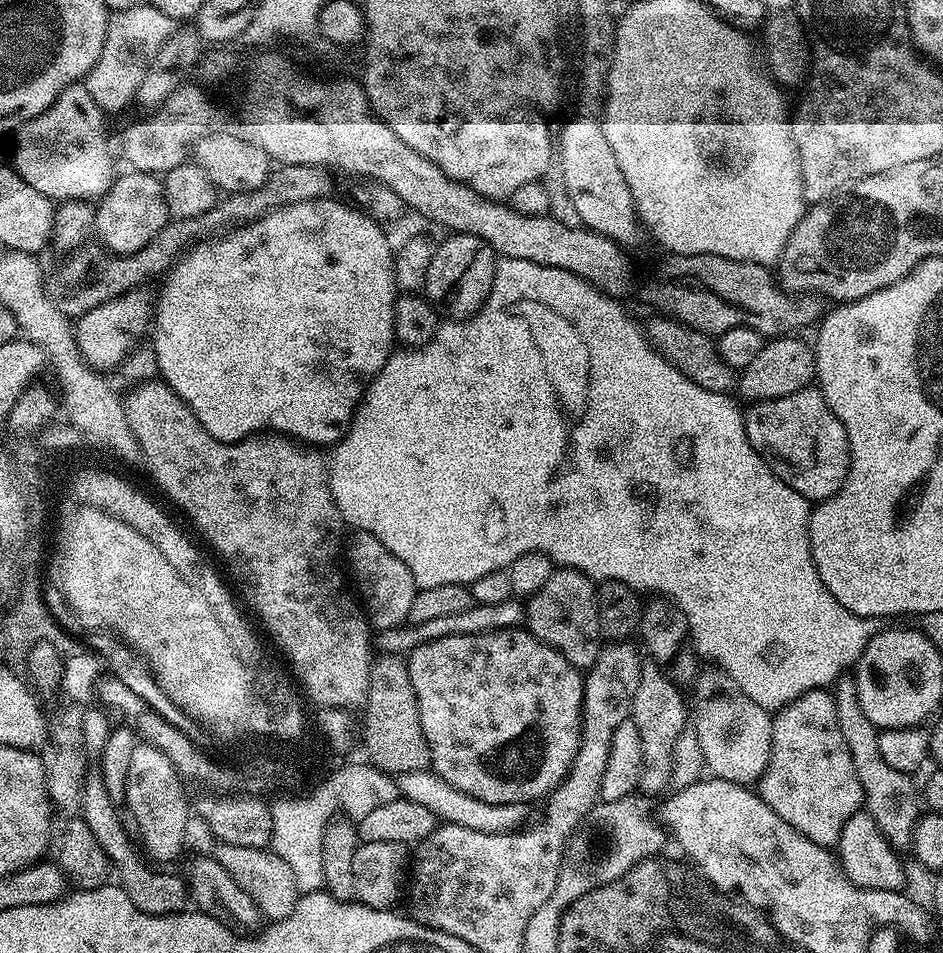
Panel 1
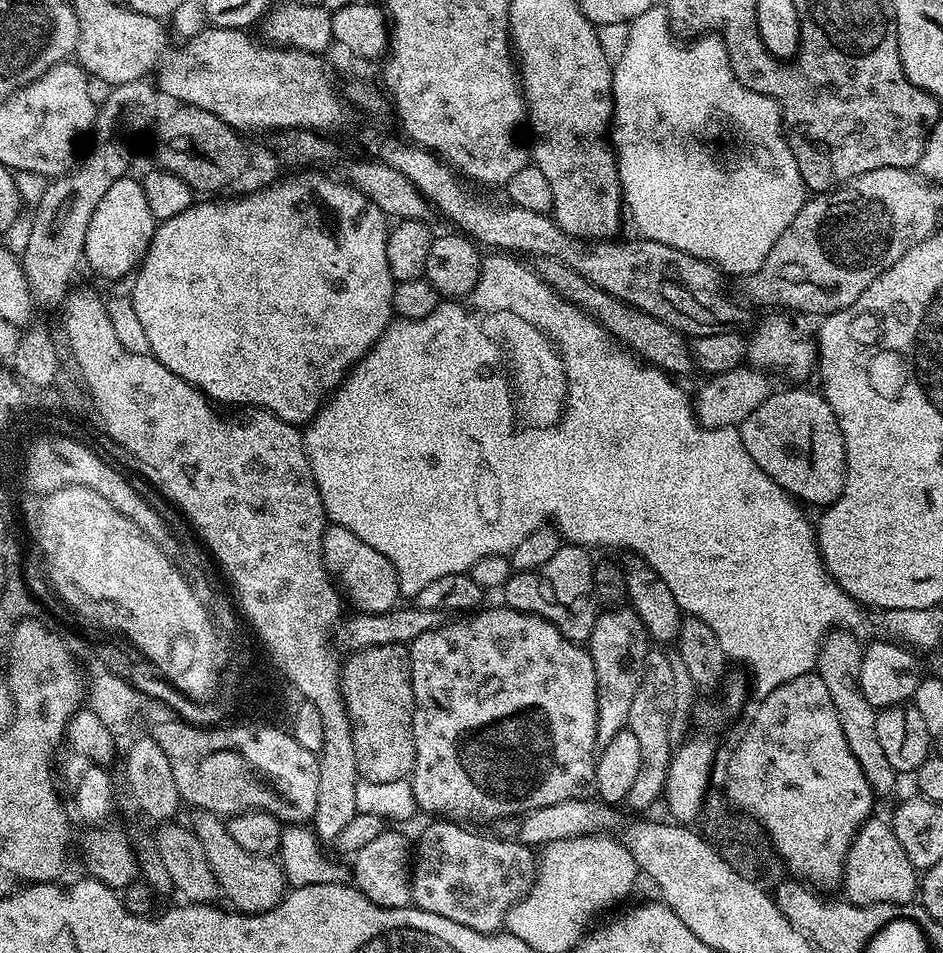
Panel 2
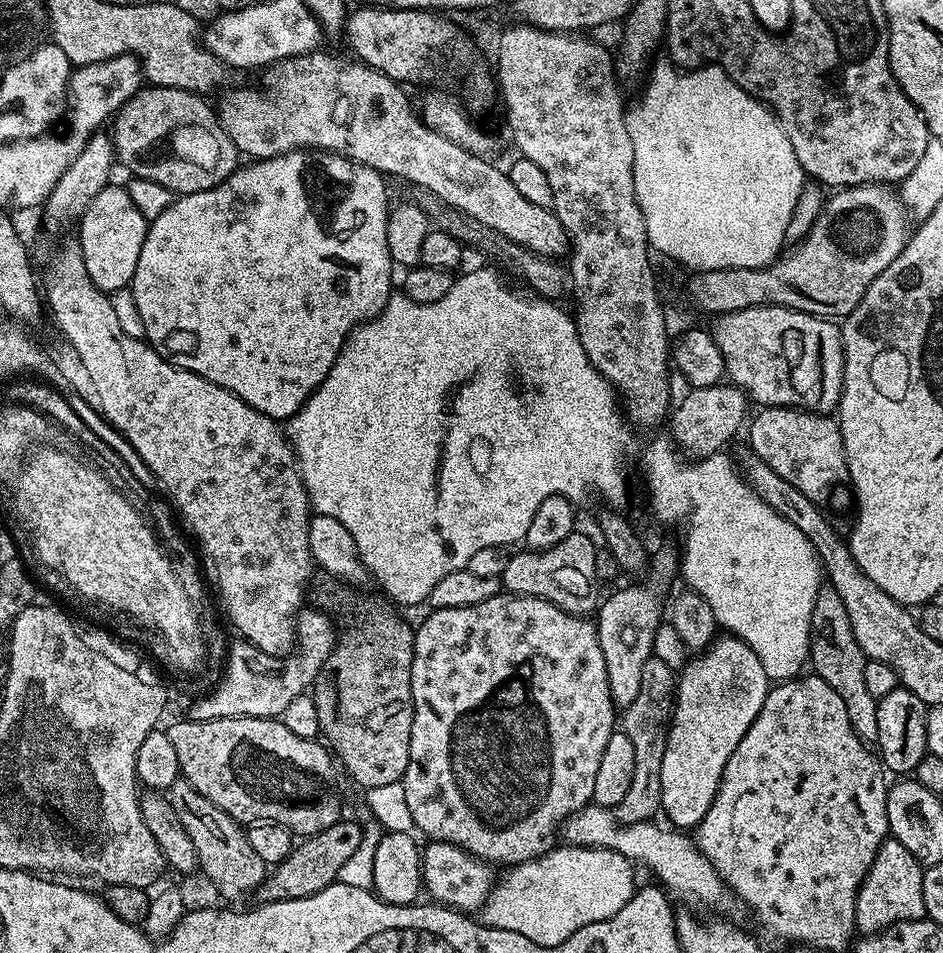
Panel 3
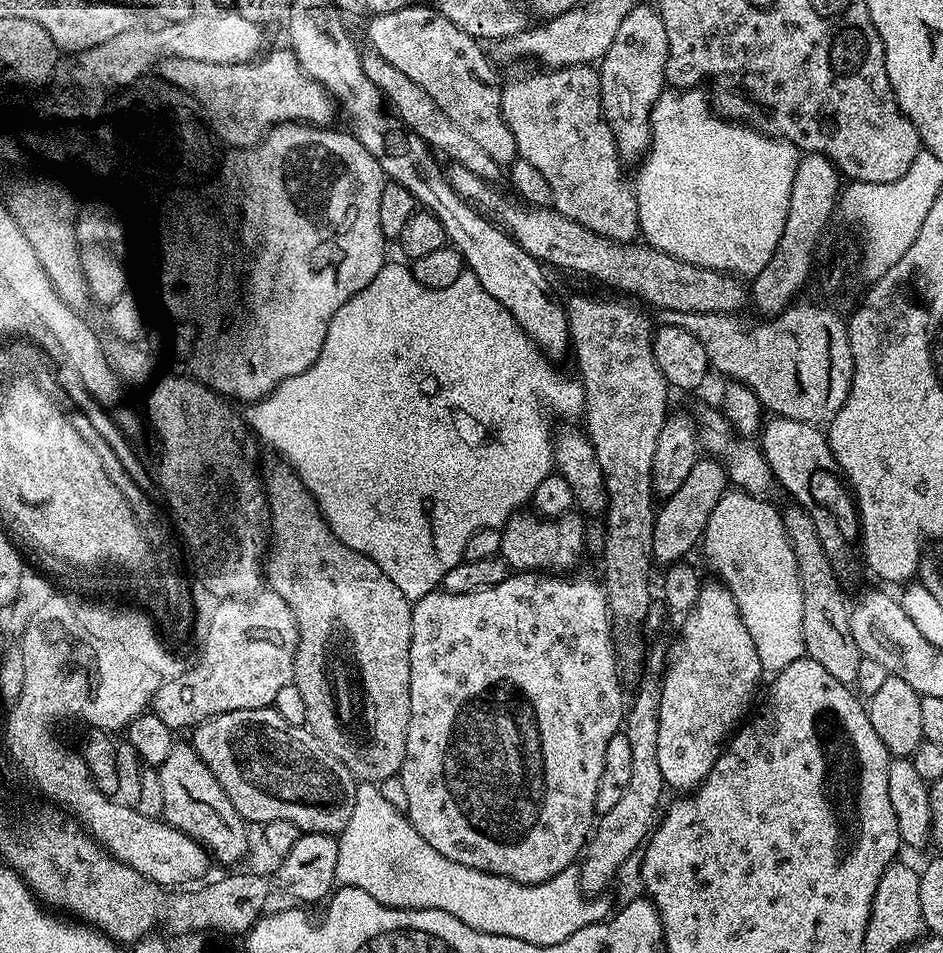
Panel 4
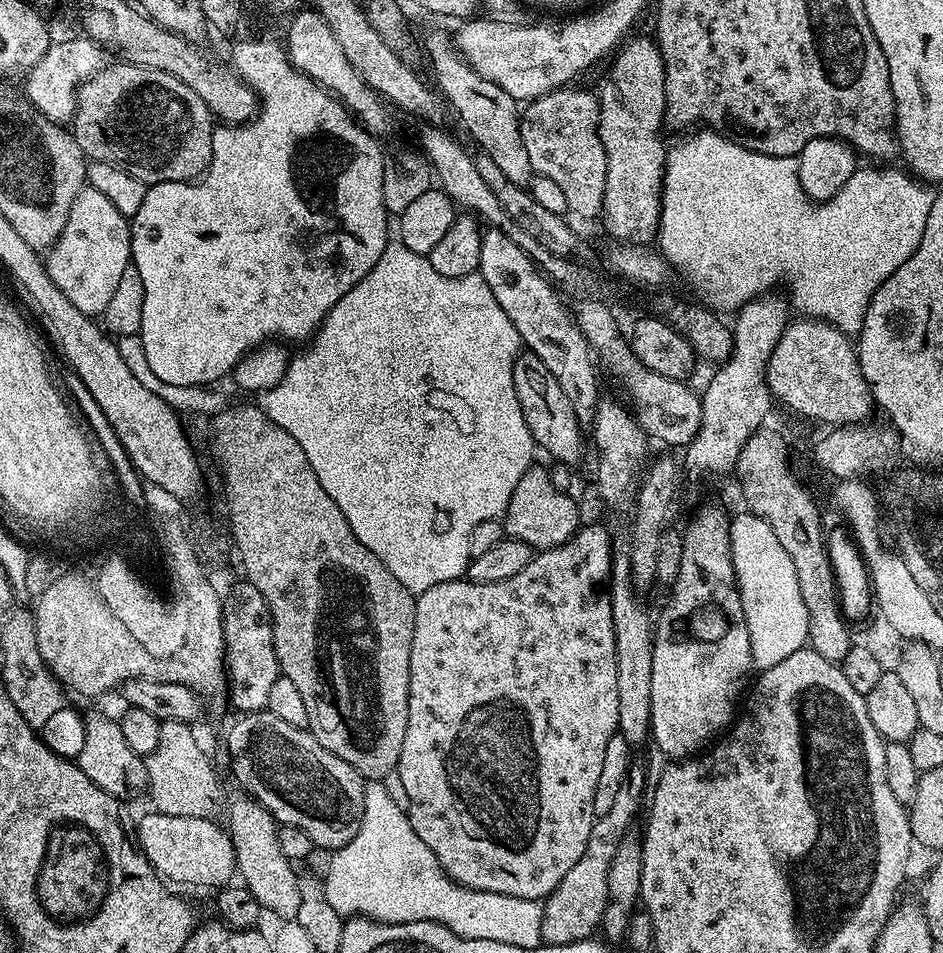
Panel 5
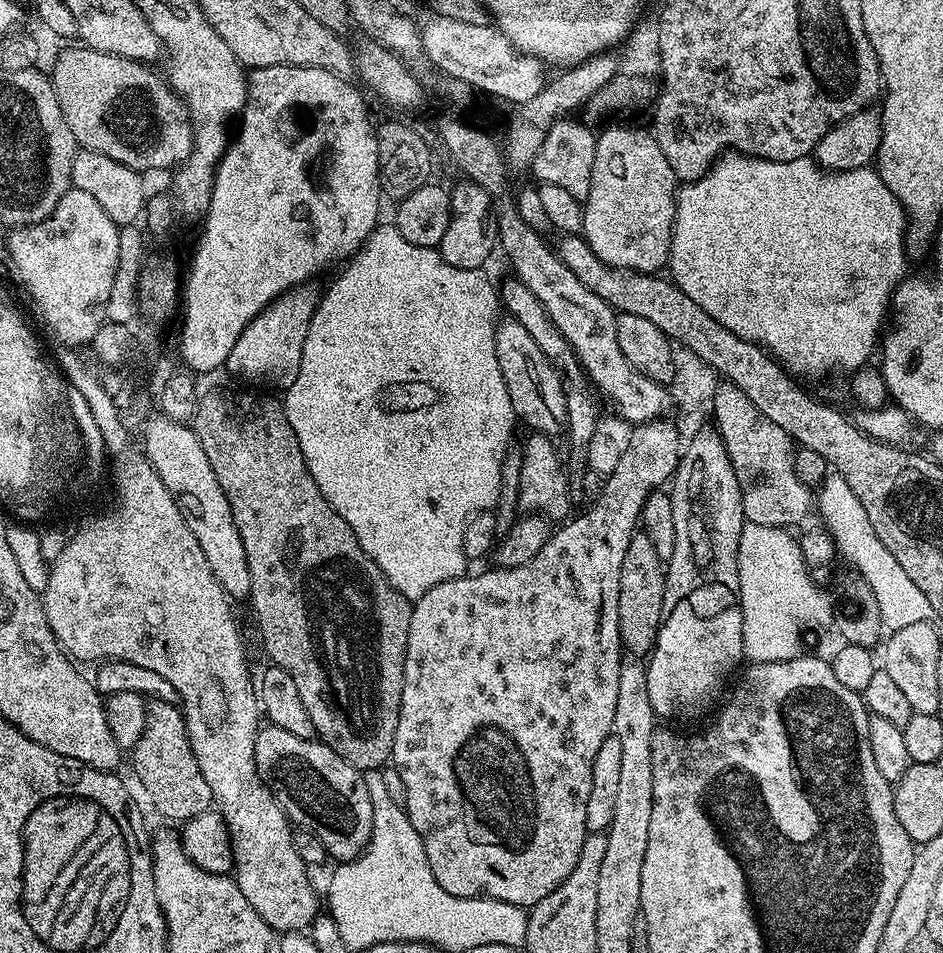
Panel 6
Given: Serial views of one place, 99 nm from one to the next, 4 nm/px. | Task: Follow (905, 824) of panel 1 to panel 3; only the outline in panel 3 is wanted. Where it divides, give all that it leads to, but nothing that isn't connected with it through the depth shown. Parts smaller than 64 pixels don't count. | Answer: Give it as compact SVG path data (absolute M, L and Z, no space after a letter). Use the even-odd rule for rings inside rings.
M821 587L814 598L810 626L812 627L811 671L821 676L826 686L830 686L838 693L838 698L842 698L854 734L858 734L858 738L862 741L874 742L878 738L877 697L872 696L870 690L866 690L866 657L862 646L858 646L858 638L854 638L854 630L850 630L850 618L846 615L846 606L842 606L842 598L838 598L832 587Z

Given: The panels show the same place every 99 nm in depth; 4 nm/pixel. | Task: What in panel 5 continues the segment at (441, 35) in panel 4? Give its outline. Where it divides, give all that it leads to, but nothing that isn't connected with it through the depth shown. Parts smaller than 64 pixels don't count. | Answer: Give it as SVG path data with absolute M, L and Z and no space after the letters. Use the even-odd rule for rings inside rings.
M430 33L424 40L424 48L432 59L432 76L436 79L434 84L439 95L451 111L452 108L456 111L461 126L476 139L483 155L490 157L502 169L502 174L510 178L510 182L521 186L531 185L534 173L530 166L530 154L526 154L526 142L522 138L522 116L517 100L506 94L502 86L494 86L494 82L482 78L482 74L473 70L456 51L453 41L449 37L447 40L442 33Z

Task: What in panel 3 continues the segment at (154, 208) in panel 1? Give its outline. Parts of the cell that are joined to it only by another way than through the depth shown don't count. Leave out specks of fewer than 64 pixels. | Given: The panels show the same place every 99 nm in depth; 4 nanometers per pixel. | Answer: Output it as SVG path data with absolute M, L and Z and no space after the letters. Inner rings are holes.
M109 182L86 206L84 215L78 221L78 239L82 246L82 258L86 258L86 270L103 292L111 294L131 285L138 266L138 254L142 254L142 242L146 242L148 225L142 210L130 202L127 187L120 185L119 188L116 182Z

